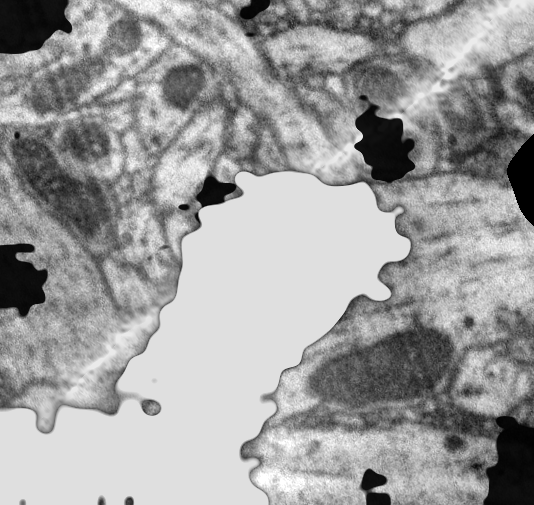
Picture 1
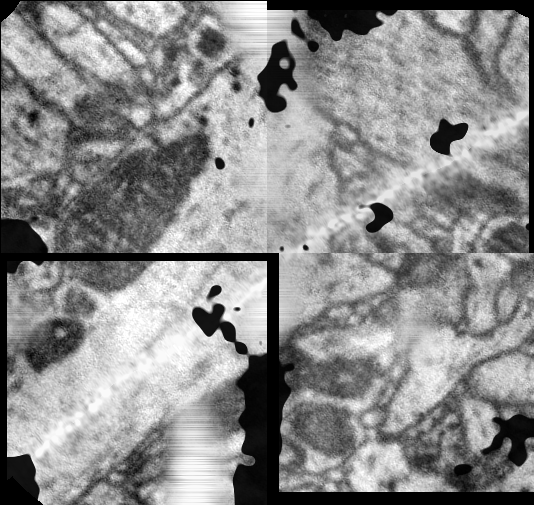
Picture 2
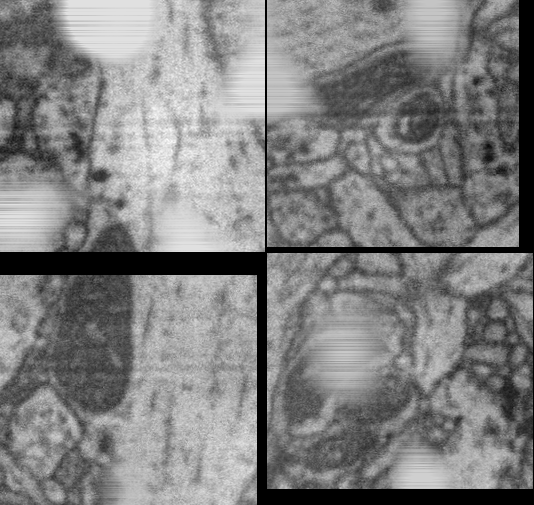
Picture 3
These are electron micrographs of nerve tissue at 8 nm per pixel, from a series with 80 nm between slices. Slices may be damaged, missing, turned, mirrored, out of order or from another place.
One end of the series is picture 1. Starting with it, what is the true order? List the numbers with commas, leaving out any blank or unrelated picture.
1, 3, 2

